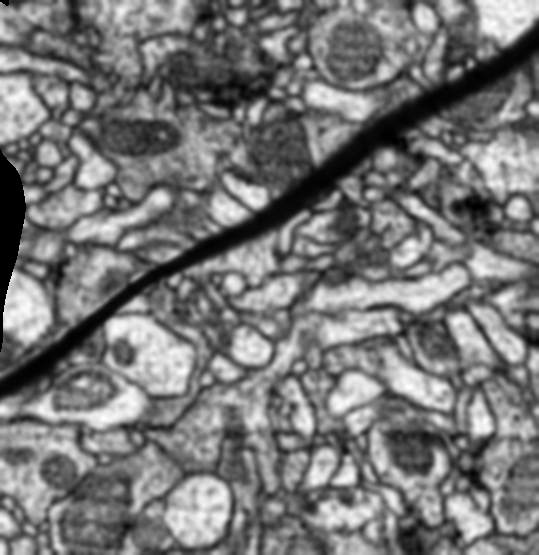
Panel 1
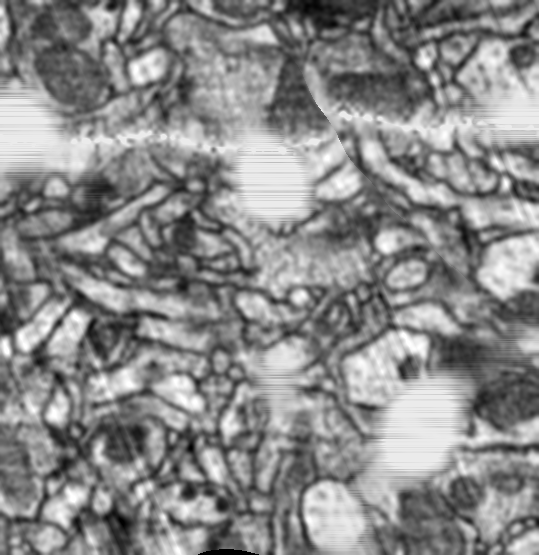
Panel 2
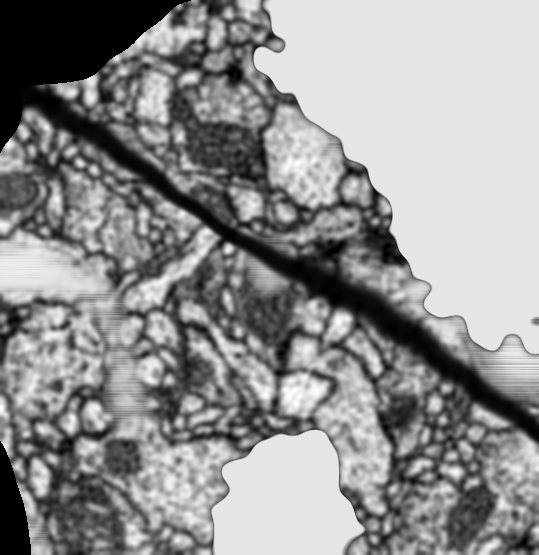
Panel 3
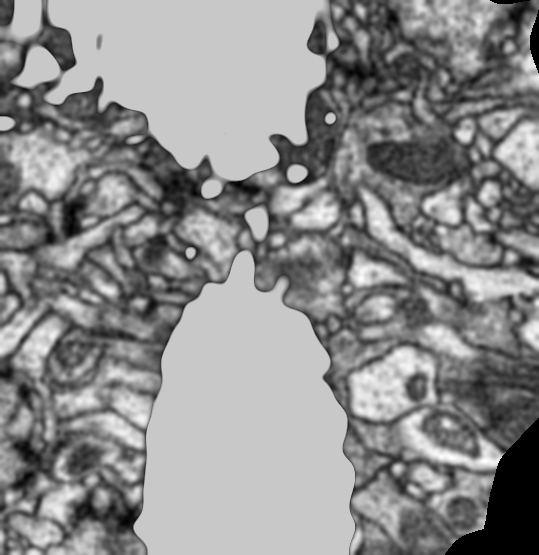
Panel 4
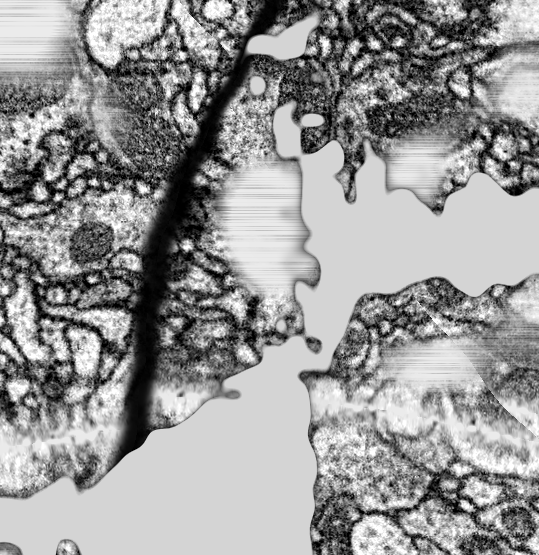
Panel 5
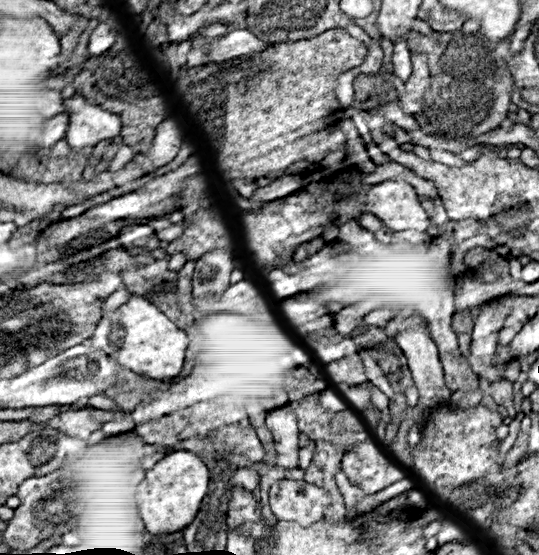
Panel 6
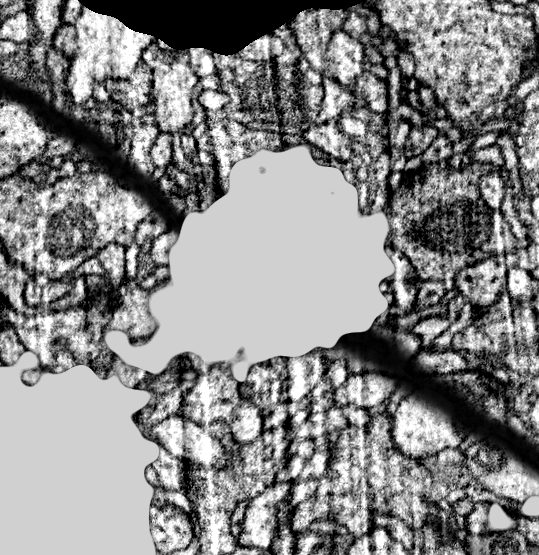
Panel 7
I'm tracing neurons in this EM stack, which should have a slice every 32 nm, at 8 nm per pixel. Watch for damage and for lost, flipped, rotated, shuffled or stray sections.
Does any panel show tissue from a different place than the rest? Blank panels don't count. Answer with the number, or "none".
3

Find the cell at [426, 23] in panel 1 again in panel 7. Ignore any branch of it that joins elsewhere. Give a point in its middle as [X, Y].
[202, 65]

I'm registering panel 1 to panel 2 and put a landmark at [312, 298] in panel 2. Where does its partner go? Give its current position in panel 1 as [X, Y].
[222, 284]

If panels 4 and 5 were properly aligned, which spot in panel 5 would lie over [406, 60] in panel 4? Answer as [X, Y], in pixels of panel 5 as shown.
[388, 18]

